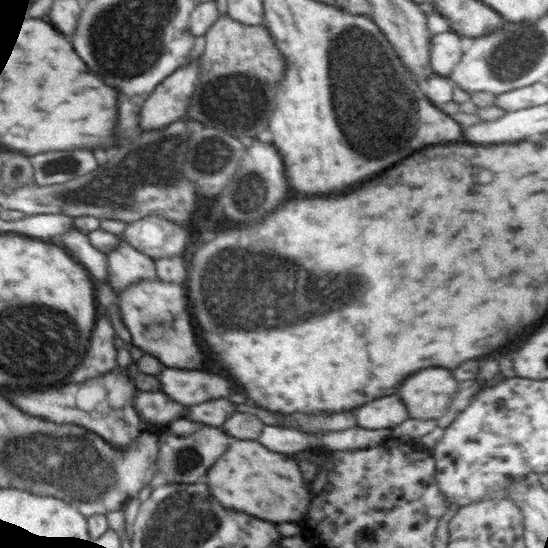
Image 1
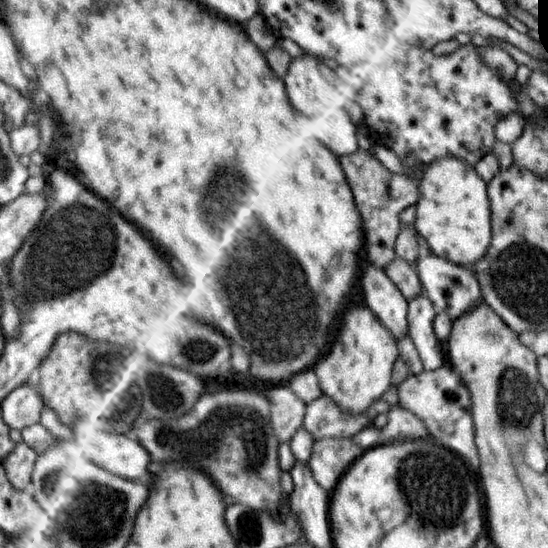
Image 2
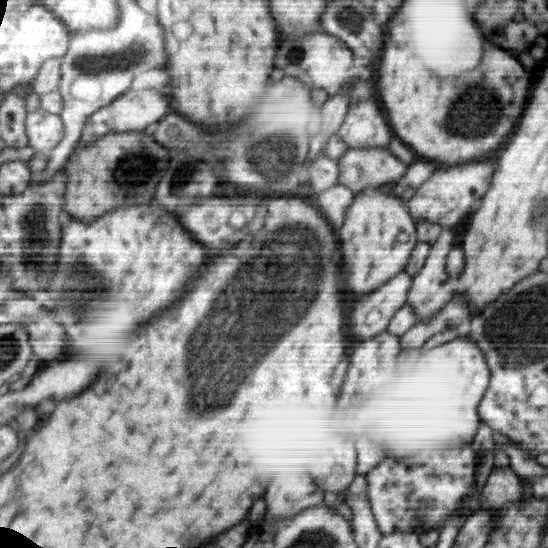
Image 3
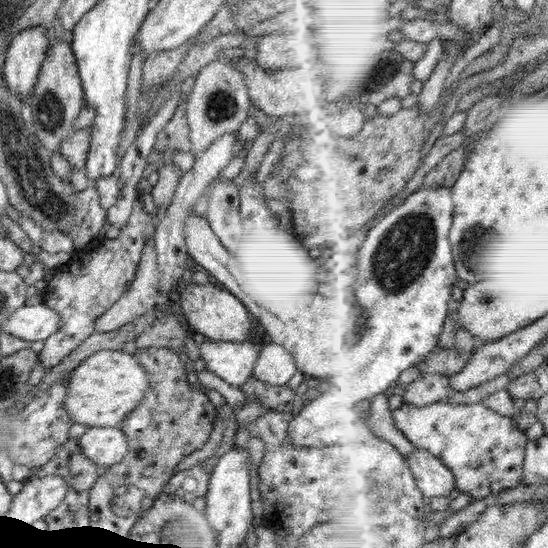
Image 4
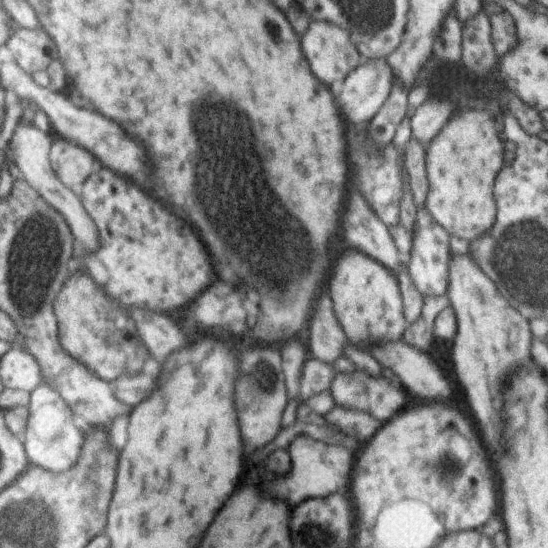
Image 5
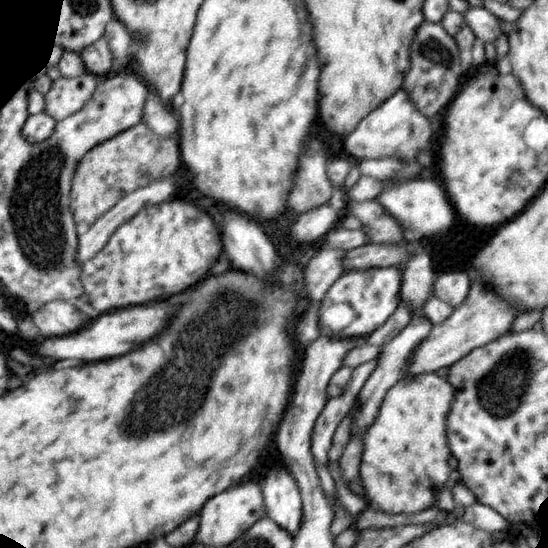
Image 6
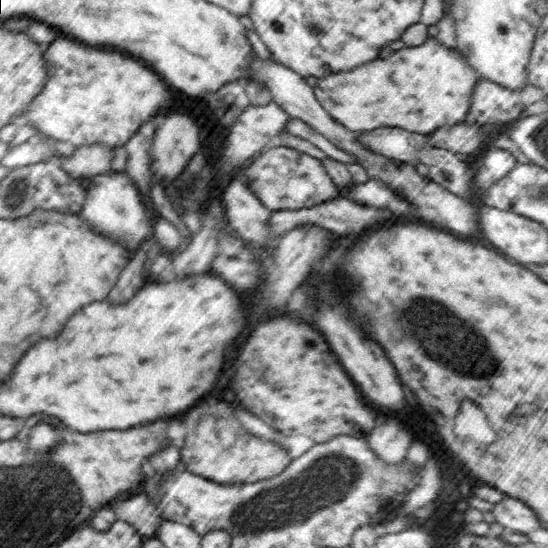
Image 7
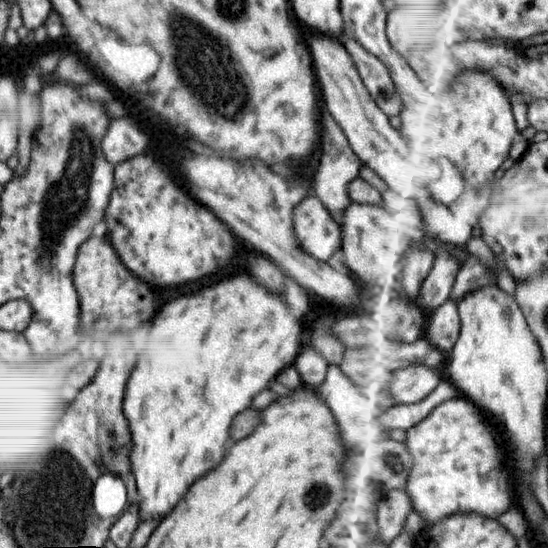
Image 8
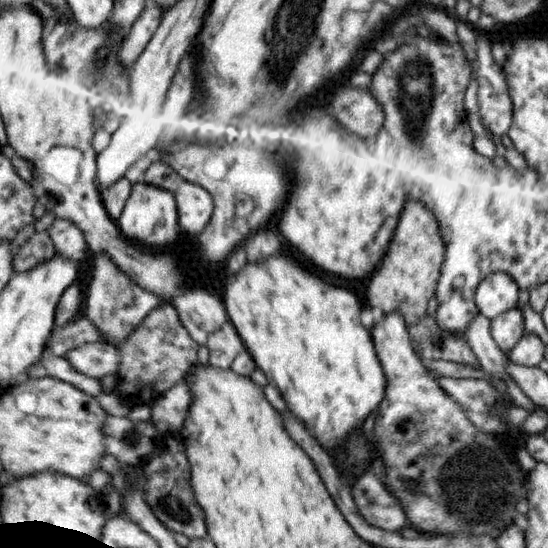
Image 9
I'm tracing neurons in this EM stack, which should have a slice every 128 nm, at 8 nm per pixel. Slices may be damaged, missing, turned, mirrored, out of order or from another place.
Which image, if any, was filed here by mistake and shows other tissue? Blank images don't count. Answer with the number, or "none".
4

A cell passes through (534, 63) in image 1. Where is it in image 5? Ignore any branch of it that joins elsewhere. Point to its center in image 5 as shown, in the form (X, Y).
(30, 147)

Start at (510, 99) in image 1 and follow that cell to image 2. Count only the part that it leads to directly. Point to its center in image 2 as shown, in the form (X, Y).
(15, 105)

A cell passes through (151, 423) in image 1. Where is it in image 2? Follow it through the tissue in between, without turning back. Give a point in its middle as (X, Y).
(417, 310)

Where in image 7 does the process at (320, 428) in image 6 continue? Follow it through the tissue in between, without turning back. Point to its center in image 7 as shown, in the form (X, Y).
(298, 129)

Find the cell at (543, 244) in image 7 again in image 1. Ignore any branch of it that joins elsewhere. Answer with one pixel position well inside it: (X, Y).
(428, 394)

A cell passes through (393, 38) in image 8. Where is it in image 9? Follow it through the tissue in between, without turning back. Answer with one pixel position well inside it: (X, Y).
(92, 6)

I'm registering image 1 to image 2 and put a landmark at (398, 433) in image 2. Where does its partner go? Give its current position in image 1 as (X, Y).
(101, 344)

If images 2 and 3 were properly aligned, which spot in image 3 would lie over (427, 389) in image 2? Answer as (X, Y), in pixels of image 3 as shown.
(451, 201)

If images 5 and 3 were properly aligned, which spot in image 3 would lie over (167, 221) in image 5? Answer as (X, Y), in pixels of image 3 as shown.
(160, 307)

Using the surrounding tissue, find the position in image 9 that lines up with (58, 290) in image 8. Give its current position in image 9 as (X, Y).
(457, 271)

